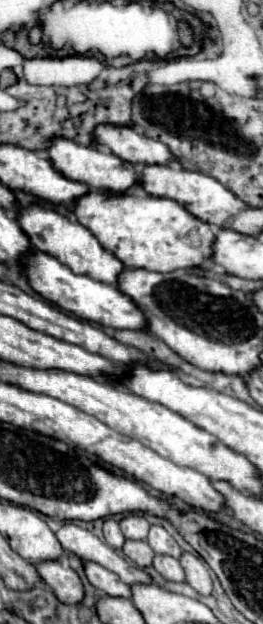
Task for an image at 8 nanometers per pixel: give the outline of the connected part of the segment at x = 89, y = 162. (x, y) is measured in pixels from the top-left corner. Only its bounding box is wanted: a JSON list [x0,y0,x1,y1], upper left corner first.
[46,138,140,192]

